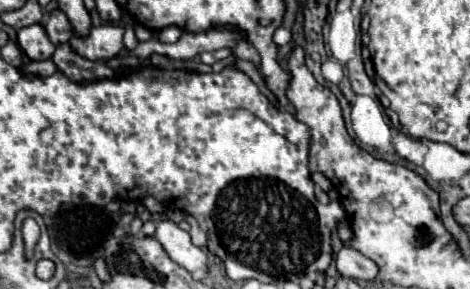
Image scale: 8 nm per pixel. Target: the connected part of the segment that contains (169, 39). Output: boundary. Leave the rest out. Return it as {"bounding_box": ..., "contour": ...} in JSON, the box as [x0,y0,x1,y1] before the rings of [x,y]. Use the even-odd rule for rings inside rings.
{"bounding_box":[158,26,182,43],"contour":[[[169,26],[158,32],[158,40],[164,43],[175,43],[182,35],[177,26]]]}

